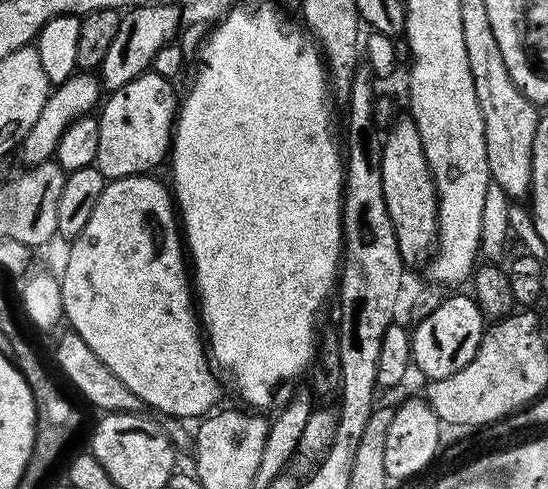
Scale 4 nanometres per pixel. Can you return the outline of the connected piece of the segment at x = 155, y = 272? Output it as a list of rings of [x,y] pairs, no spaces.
[[[133,174],[107,181],[100,201],[84,224],[84,232],[69,243],[66,267],[60,273],[63,312],[69,329],[78,334],[128,384],[147,407],[179,420],[201,419],[218,405],[218,386],[210,375],[211,363],[200,329],[199,311],[192,297],[192,278],[184,253],[184,235],[172,190],[150,174]]]

